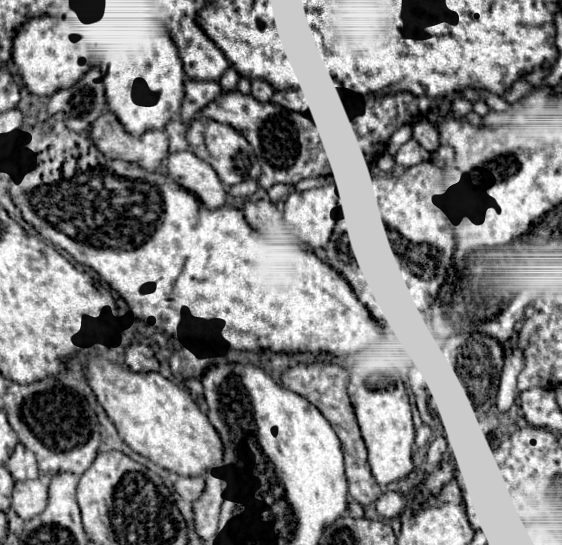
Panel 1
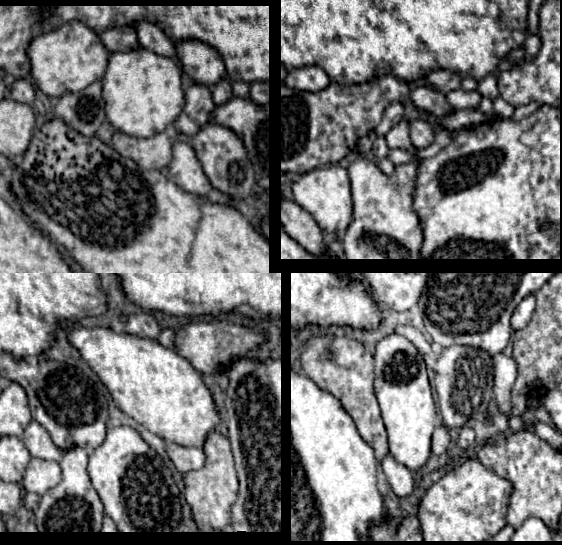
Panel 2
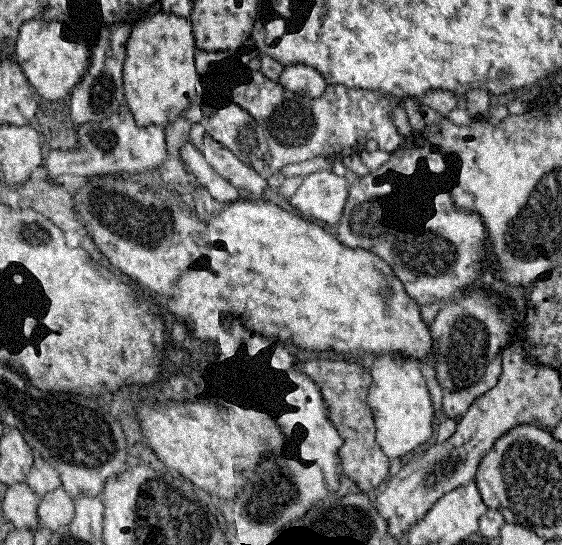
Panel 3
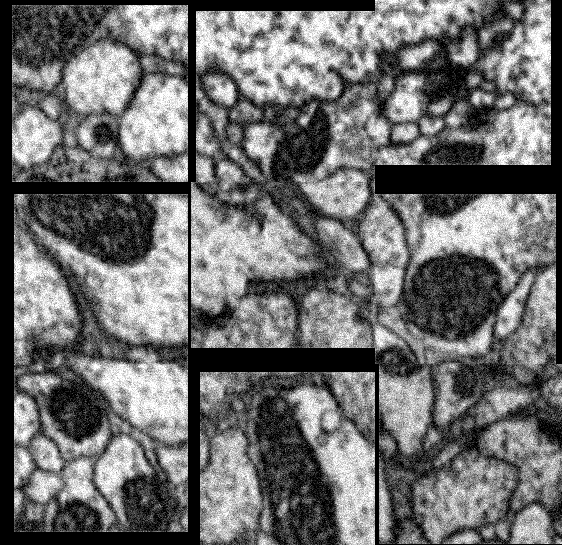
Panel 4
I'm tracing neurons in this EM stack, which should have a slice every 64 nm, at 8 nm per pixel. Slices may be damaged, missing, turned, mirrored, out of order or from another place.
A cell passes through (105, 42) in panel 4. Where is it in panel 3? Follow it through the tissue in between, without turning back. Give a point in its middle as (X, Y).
(54, 57)

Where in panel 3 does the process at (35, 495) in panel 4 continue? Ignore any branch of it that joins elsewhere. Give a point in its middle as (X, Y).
(56, 510)

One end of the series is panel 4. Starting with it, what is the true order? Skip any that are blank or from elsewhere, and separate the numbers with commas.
4, 2, 1, 3

